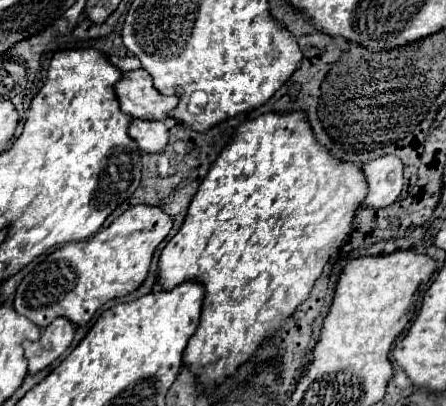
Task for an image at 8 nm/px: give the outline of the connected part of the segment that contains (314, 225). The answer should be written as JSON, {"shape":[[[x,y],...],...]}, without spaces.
{"shape":[[[301,110],[267,112],[267,114],[261,114],[259,118],[247,122],[247,126],[237,128],[237,132],[231,136],[229,144],[221,150],[217,160],[211,164],[205,180],[201,182],[195,198],[191,200],[189,212],[185,216],[181,230],[167,242],[167,246],[163,248],[161,258],[159,258],[159,280],[163,282],[163,288],[175,288],[177,284],[181,284],[185,280],[197,280],[205,286],[201,322],[197,326],[197,332],[191,336],[191,340],[185,348],[185,354],[183,354],[183,362],[187,366],[191,366],[191,370],[195,372],[199,382],[203,382],[207,388],[211,388],[213,384],[221,382],[225,376],[231,376],[243,362],[247,362],[251,358],[251,354],[265,340],[265,336],[271,330],[277,330],[293,314],[293,310],[309,298],[309,292],[311,292],[315,280],[319,278],[323,266],[329,262],[331,254],[341,248],[345,236],[351,232],[355,214],[357,214],[361,202],[365,200],[365,194],[367,194],[367,180],[365,180],[363,168],[357,166],[355,162],[339,160],[325,146],[321,146],[311,130],[311,124],[309,124],[309,118],[305,116],[305,112],[301,112]]]}

